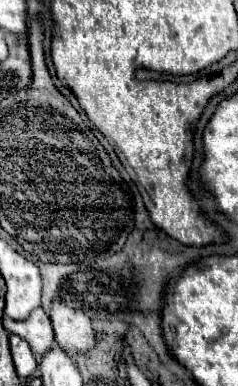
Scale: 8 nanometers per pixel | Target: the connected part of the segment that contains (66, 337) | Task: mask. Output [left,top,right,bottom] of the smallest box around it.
[51,300,95,354]

